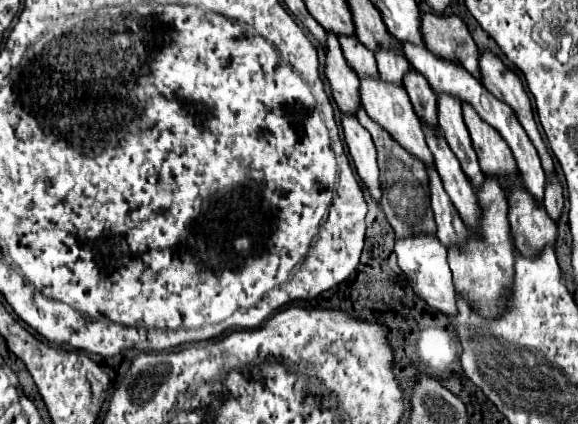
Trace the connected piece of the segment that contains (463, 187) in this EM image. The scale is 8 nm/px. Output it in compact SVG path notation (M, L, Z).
M422 121L422 131L426 135L428 149L434 155L436 171L440 173L444 189L450 195L462 221L478 223L478 203L474 203L474 187L472 187L470 179L462 173L462 167L460 167L456 155L452 153L450 145L446 143L442 131L438 127L428 125L426 121Z

